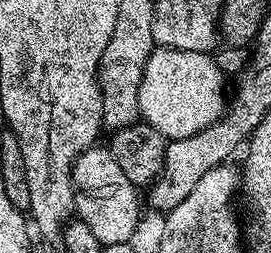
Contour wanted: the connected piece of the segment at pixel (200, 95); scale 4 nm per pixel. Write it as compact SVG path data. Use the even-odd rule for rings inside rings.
M155 47L143 68L138 111L141 119L168 140L181 140L200 133L220 120L228 102L226 76L209 53Z

